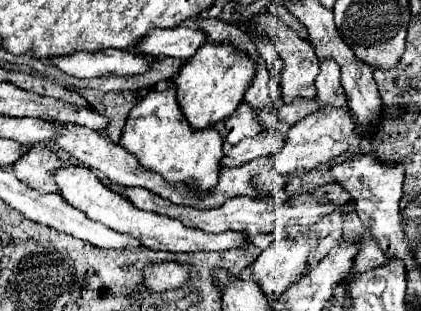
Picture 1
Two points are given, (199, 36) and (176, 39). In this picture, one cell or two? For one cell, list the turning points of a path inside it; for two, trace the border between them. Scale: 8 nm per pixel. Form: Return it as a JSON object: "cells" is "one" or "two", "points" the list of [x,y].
{"cells":"one","points":[[187,35]]}

